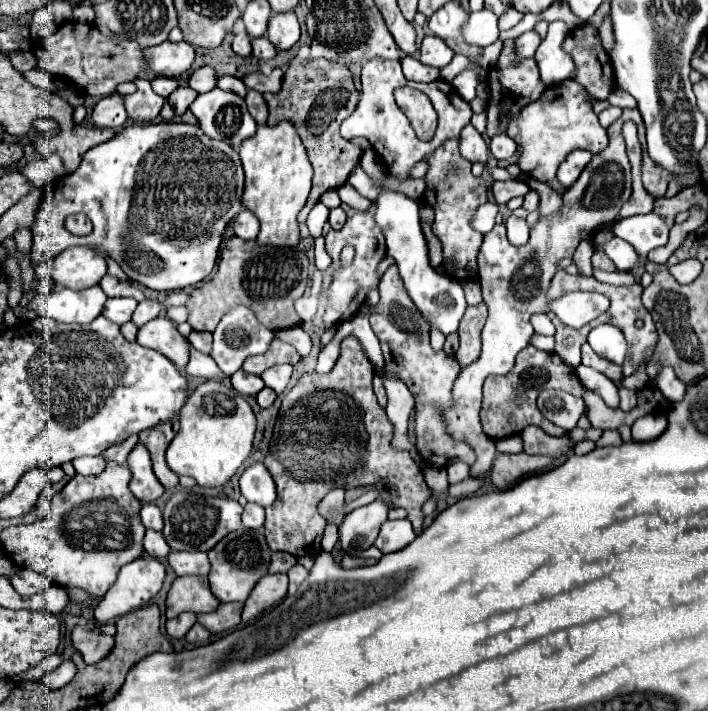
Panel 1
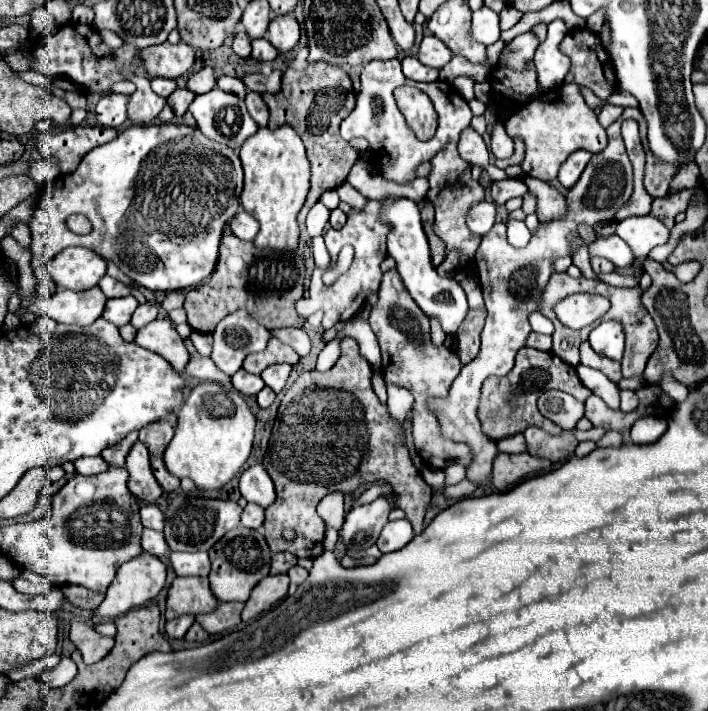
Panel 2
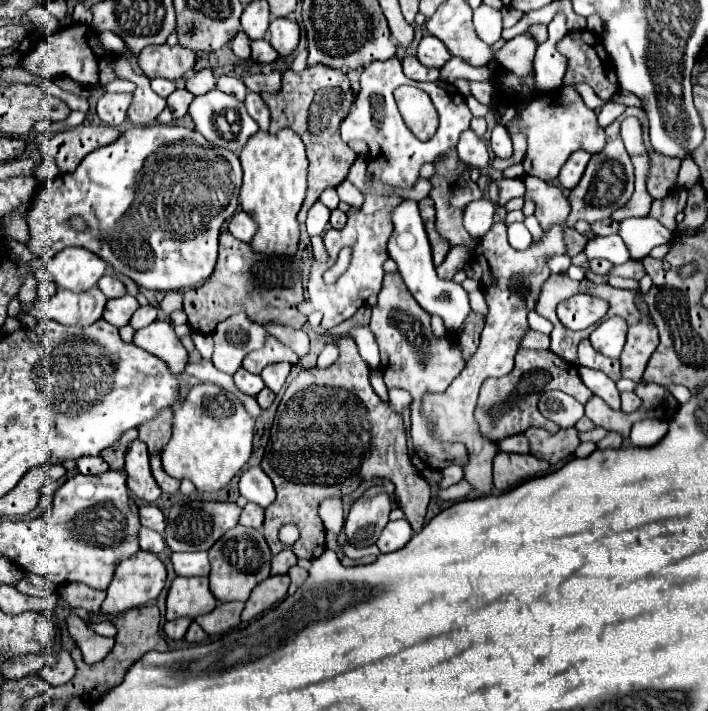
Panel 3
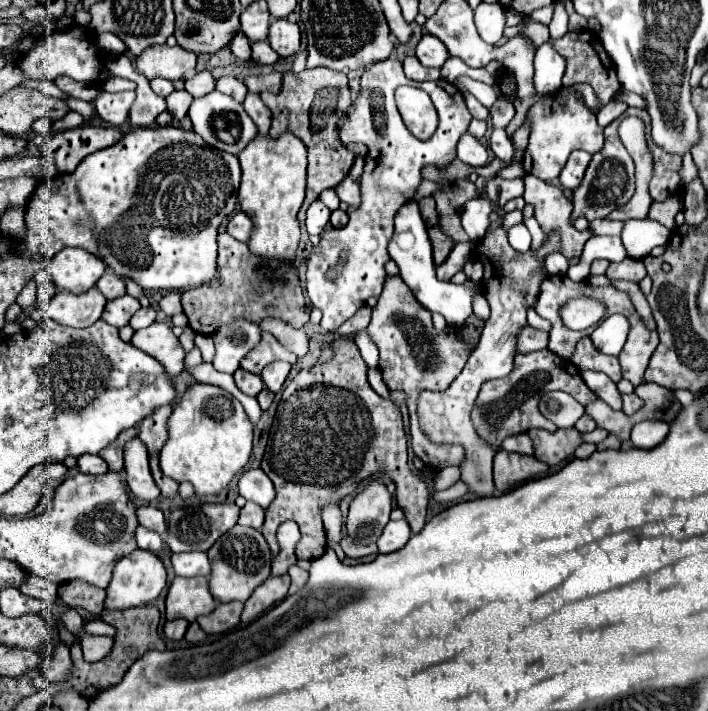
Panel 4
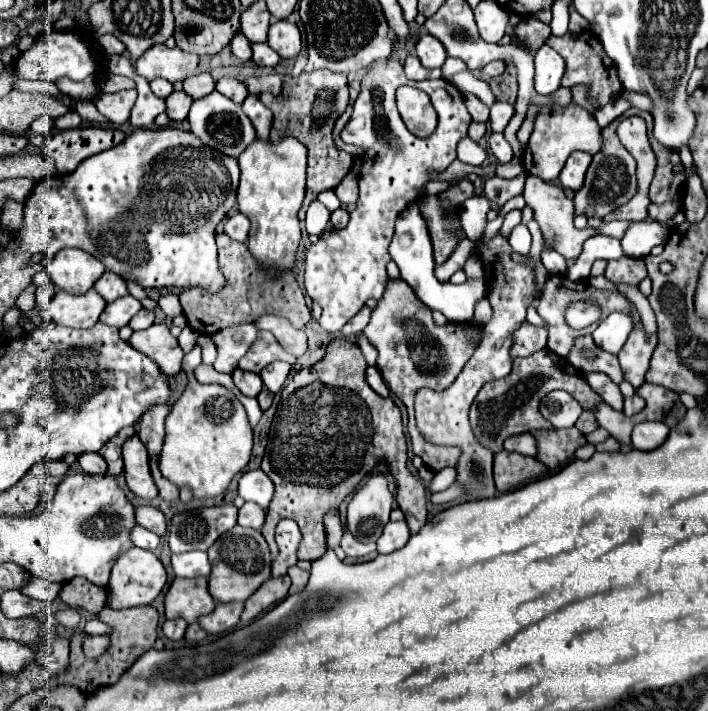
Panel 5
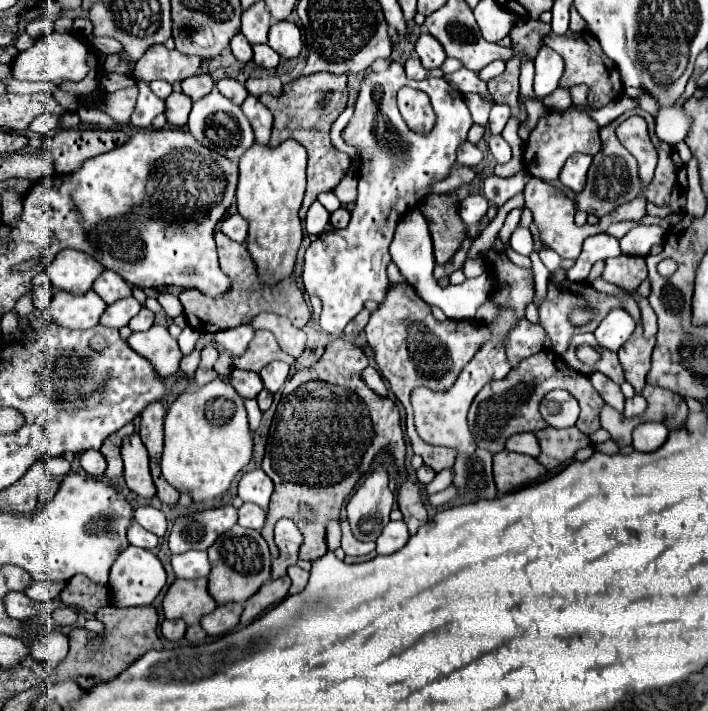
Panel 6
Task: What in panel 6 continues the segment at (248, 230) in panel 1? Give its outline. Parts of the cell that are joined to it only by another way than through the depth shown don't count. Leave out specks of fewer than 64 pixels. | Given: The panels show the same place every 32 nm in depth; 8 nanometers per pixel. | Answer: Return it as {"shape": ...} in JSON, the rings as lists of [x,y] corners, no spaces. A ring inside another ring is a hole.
{"shape":[[[232,214],[228,218],[222,220],[222,228],[220,228],[228,238],[236,240],[236,242],[246,242],[248,236],[248,222],[244,220],[244,216],[240,214]]]}

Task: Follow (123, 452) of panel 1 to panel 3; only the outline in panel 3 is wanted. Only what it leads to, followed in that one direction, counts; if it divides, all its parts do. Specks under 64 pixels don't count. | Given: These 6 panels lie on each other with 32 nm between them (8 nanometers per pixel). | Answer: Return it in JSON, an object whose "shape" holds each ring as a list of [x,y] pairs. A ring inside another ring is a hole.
{"shape":[[[130,430],[130,432],[126,432],[114,446],[106,448],[104,452],[100,452],[100,456],[110,464],[110,468],[124,468],[126,450],[128,450],[130,442],[134,442],[136,438],[138,438],[138,430]]]}

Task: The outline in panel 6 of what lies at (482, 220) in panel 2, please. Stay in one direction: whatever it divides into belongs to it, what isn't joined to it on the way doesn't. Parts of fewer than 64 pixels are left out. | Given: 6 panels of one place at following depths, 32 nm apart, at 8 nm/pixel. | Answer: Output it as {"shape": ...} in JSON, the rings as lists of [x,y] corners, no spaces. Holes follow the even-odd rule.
{"shape":[[[470,194],[460,202],[460,218],[466,224],[470,240],[476,240],[482,232],[482,220],[488,212],[488,200],[482,194]]]}

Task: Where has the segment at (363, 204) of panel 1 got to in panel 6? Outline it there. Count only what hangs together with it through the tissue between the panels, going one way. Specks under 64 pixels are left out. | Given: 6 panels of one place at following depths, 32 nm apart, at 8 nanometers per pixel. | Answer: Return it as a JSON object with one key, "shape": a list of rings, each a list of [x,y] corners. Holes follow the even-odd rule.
{"shape":[[[350,168],[346,176],[340,180],[340,184],[334,188],[334,194],[342,204],[352,204],[356,200],[356,182],[358,182],[358,172]]]}

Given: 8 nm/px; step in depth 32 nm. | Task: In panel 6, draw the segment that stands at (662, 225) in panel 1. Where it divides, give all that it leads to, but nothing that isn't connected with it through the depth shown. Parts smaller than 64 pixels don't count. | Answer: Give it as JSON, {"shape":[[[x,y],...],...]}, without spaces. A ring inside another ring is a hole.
{"shape":[[[638,222],[620,240],[622,254],[628,254],[628,256],[648,256],[652,246],[664,242],[664,236],[666,236],[666,230],[662,226],[644,226],[642,222]]]}

